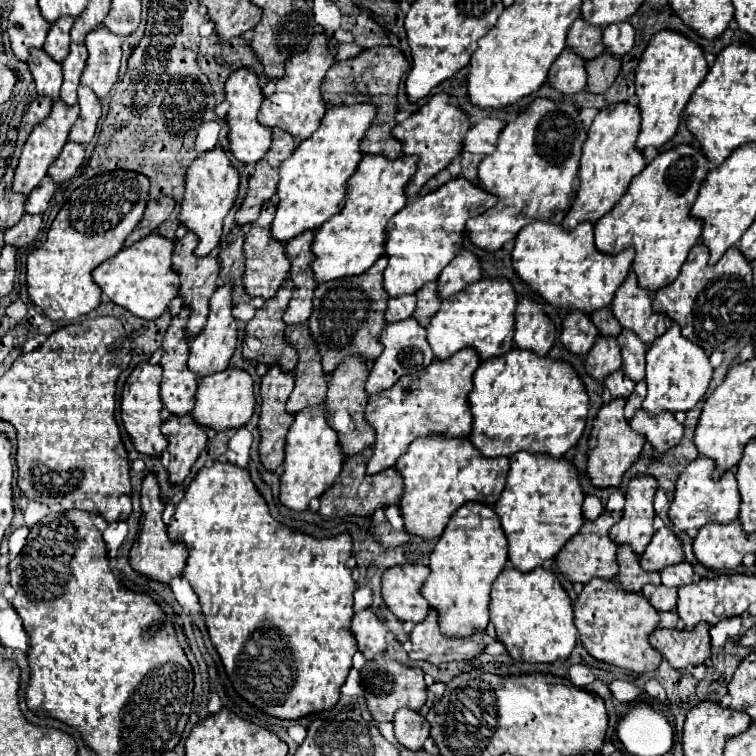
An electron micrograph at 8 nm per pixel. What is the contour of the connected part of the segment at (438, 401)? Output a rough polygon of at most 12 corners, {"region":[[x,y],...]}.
{"region":[[480,358],[402,376],[370,396],[376,432],[366,474],[396,464],[422,436],[464,438]]}

